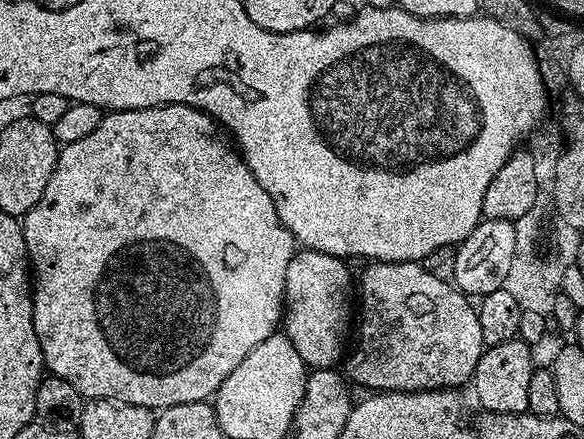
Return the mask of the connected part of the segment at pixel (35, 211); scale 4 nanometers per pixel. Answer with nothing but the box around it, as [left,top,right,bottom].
[22,104,298,410]

